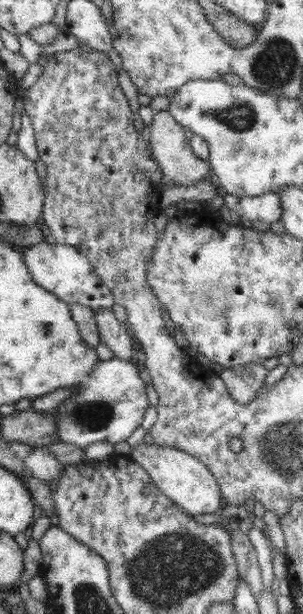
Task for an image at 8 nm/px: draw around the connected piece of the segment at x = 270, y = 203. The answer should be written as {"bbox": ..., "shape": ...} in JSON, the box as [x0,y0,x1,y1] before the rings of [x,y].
{"bbox":[239,193,280,224],"shape":[[[277,193],[239,197],[242,220],[260,220],[269,224],[280,219],[280,200]]]}

